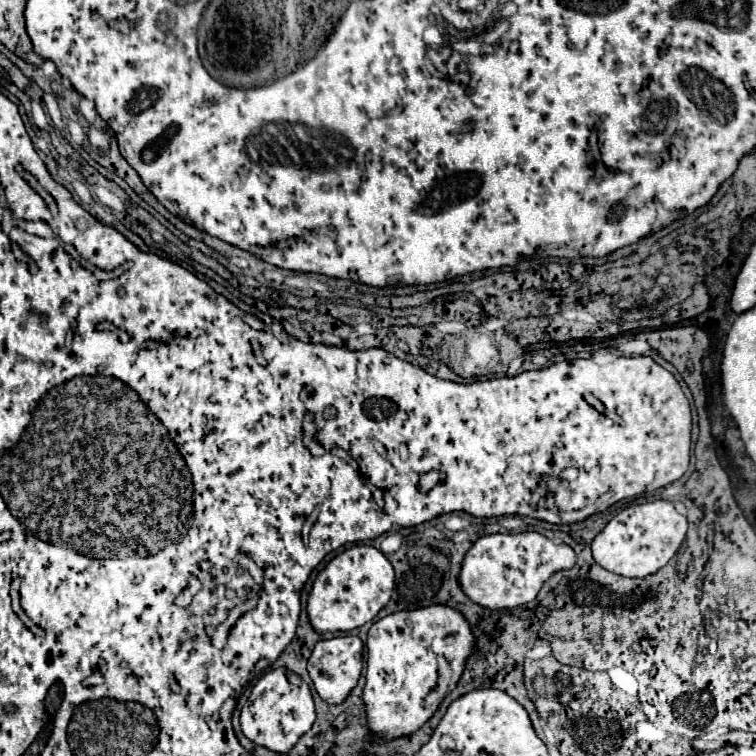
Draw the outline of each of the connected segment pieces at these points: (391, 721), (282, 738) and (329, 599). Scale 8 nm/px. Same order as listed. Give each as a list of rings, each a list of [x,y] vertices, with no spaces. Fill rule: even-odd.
[[[427,606],[377,620],[368,631],[367,684],[363,690],[371,732],[377,734],[379,740],[393,740],[421,728],[433,716],[447,692],[457,686],[465,660],[473,650],[473,642],[475,638],[469,624],[449,606]],[[441,660],[447,660],[451,668],[447,678],[441,678]]]
[[[275,668],[263,674],[241,710],[243,734],[251,742],[265,746],[273,752],[289,752],[297,744],[301,734],[305,734],[313,726],[313,722],[315,722],[315,704],[309,686],[301,680],[301,676],[285,672],[285,668]]]
[[[353,546],[335,556],[317,574],[307,598],[307,616],[317,634],[349,632],[373,620],[389,602],[395,586],[391,562],[373,546]]]

